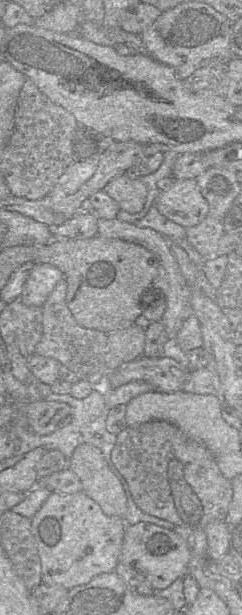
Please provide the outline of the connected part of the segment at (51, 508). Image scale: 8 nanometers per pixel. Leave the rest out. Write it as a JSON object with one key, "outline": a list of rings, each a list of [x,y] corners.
{"outline":[[[84,491],[74,494],[52,492],[31,518],[41,561],[42,581],[67,589],[87,584],[102,573],[113,572],[127,524],[124,518],[107,516]]]}

